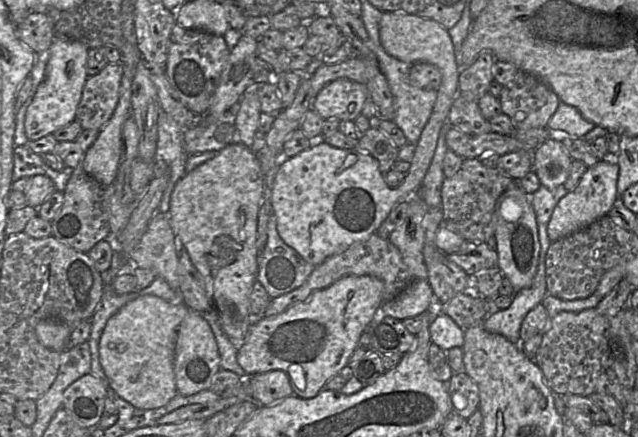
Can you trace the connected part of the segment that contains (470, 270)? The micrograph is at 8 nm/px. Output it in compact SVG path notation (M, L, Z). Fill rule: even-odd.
M464 241L458 251L446 256L468 275L474 275L482 269L498 267L496 250L491 249L485 242Z

